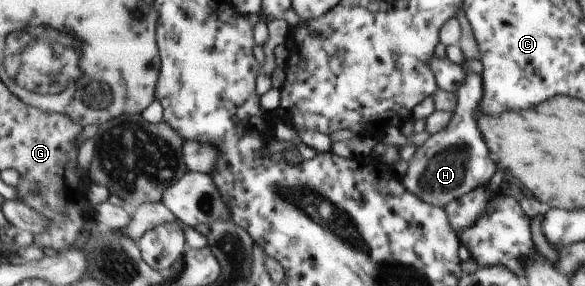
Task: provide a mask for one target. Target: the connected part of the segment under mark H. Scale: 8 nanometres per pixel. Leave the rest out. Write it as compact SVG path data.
M467 68L462 69L464 80L455 92L457 107L450 115L451 121L443 130L431 134L421 147L415 149L406 172L403 176L397 176L406 191L425 203L440 208L476 187L485 186L495 171L487 147L475 127L476 108L482 96L482 77Z

